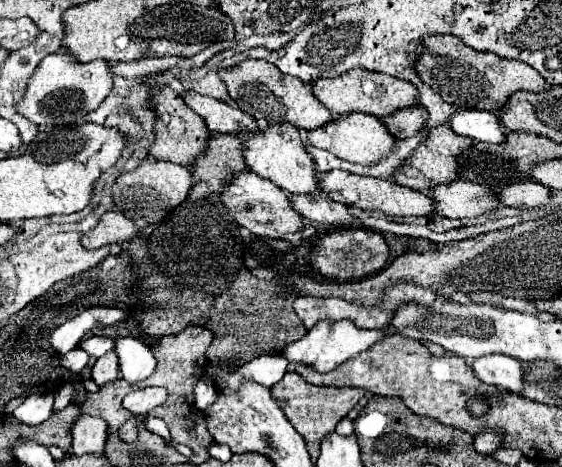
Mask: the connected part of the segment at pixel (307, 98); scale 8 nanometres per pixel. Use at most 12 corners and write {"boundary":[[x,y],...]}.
{"boundary":[[268,61],[220,69],[262,127],[312,131],[334,121],[300,79]]}

